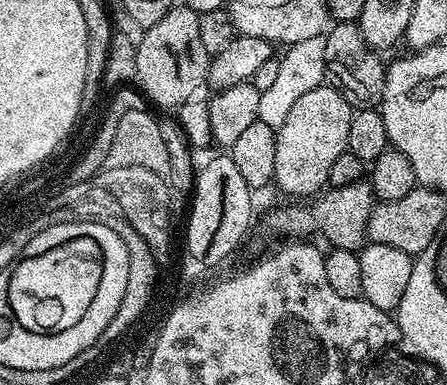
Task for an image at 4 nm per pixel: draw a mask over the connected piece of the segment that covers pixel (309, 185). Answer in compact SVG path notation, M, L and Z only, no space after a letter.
M320 85L317 89L309 89L305 97L297 97L297 105L289 109L289 117L279 126L275 132L277 137L277 165L275 166L276 188L280 187L287 195L311 195L322 192L328 186L329 168L333 161L341 157L341 153L347 150L347 138L349 137L349 121L353 114L353 108L329 85Z

